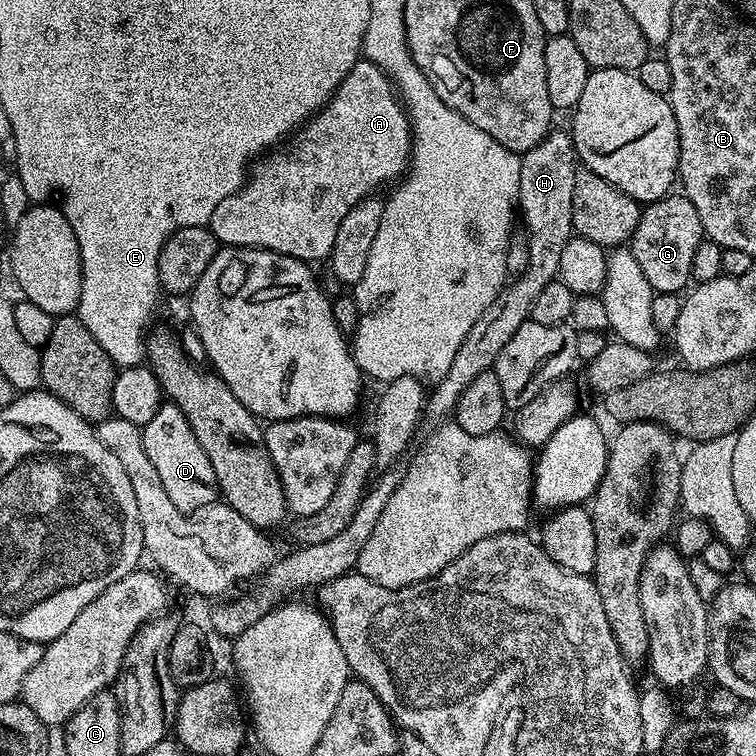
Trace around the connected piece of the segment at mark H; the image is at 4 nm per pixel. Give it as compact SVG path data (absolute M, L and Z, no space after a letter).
M567 131L549 132L545 140L538 142L538 146L521 155L518 212L524 215L524 224L528 227L528 265L519 278L513 279L500 291L498 298L486 306L482 318L470 326L470 334L466 334L466 342L458 346L458 354L454 354L454 362L450 362L450 370L446 370L446 378L439 380L427 393L426 412L429 417L448 418L455 413L462 390L466 390L478 374L489 371L495 365L498 354L502 354L502 346L514 338L518 326L528 323L534 302L538 302L538 294L542 294L551 280L557 279L562 250L574 235L572 207L577 171L576 147Z

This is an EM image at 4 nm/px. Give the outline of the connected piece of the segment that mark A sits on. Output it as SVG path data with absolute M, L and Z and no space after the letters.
M363 58L356 61L354 67L346 74L346 78L342 78L339 88L336 89L336 92L328 100L328 103L295 133L295 140L296 145L289 152L272 150L267 154L261 155L251 165L244 185L234 194L222 198L218 209L218 221L220 220L218 240L221 245L238 248L265 248L271 252L286 254L290 258L298 258L305 262L313 262L312 260L327 261L332 255L334 237L338 234L338 225L342 223L342 218L346 218L348 211L356 204L359 204L360 201L367 200L373 194L376 194L376 191L383 184L389 183L388 185L391 185L393 182L399 181L408 167L408 162L412 154L412 126L408 122L408 113L404 111L403 103L392 80L377 64Z

